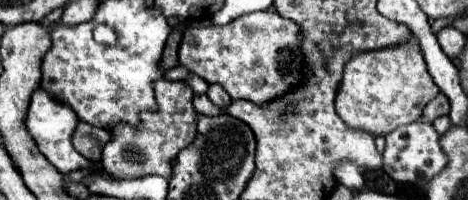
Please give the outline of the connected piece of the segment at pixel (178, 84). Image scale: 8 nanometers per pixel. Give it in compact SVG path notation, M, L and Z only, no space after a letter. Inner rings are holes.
M166 75L154 81L157 111L140 113L140 127L130 127L120 123L110 129L110 141L102 149L100 157L100 175L112 179L136 179L144 175L160 175L170 179L170 163L176 155L186 149L196 137L196 109L192 105L194 91L184 81L170 81Z

